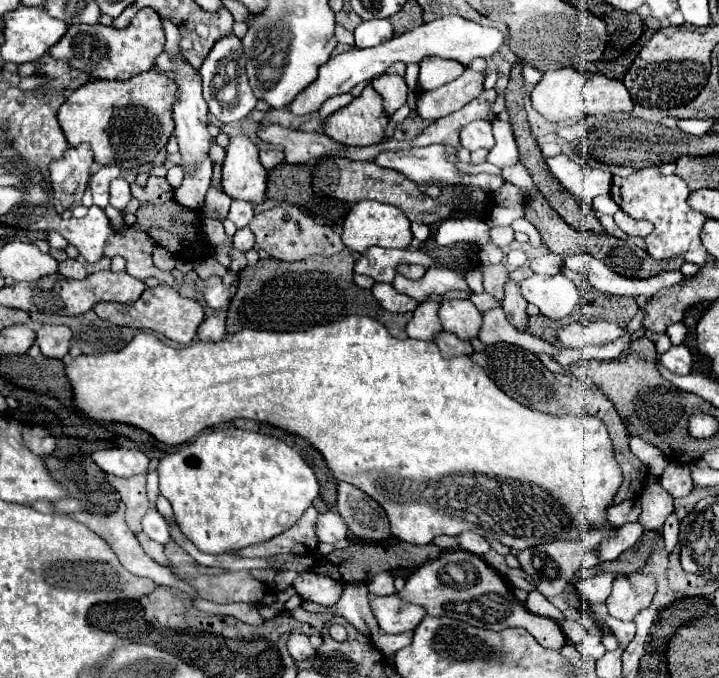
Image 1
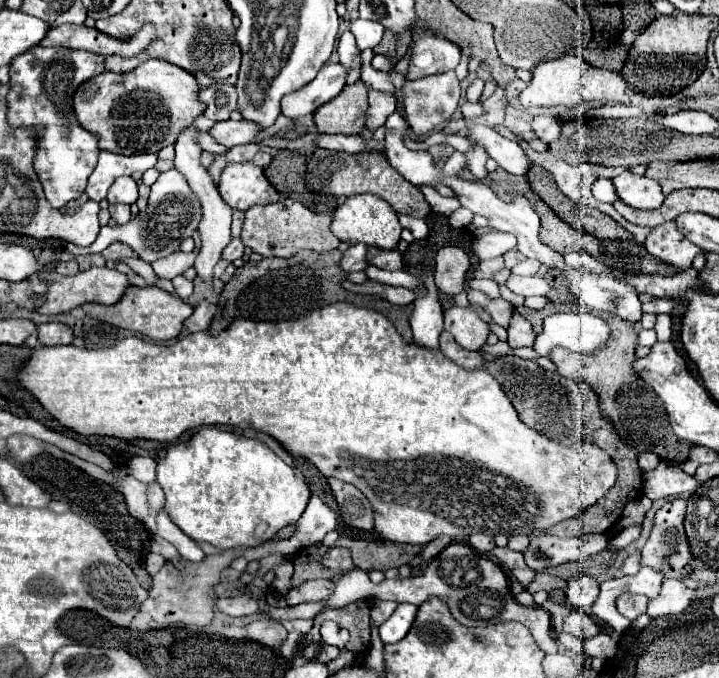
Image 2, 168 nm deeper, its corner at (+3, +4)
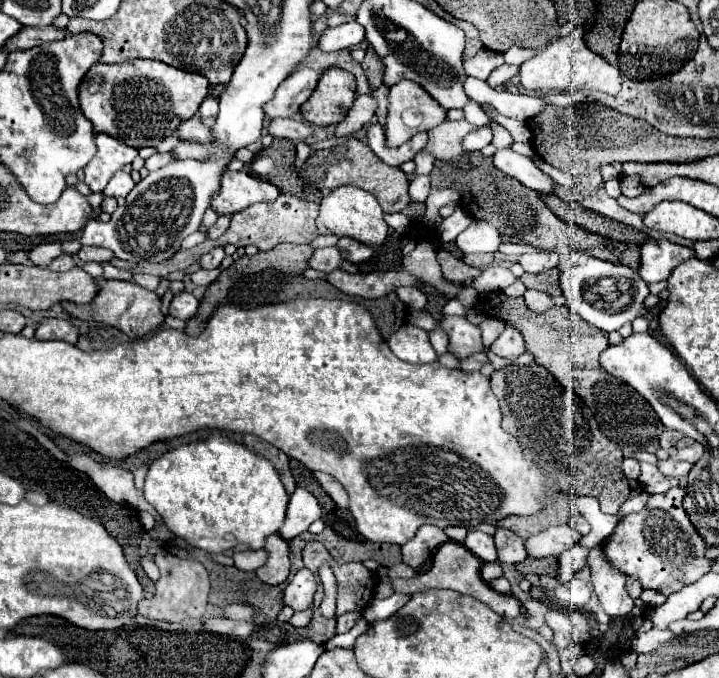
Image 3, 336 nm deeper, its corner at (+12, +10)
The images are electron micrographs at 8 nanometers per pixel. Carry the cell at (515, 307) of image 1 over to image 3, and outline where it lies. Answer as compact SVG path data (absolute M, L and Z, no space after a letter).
M506 325L506 329L502 331L502 335L490 345L490 351L498 357L508 357L508 359L516 359L518 355L522 355L526 351L524 347L524 337L518 329L514 329L512 325Z

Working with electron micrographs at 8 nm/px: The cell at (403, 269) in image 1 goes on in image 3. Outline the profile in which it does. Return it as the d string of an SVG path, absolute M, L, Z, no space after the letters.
M350 237L340 239L338 241L338 249L340 249L342 257L346 261L352 261L352 263L364 263L364 261L368 261L374 255L372 247L362 245L362 243L358 243L356 239L350 239Z

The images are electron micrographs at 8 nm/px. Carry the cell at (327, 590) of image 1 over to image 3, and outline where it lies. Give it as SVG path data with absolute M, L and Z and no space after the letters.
M300 569L284 589L284 605L294 611L304 611L312 605L316 593L316 577L310 569Z

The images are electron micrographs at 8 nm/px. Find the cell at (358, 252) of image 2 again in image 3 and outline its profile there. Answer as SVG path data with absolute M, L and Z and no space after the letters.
M326 247L326 249L316 249L316 253L312 255L310 259L310 267L316 269L316 271L326 271L326 273L332 273L332 269L340 269L342 265L342 257L340 257L340 251L336 247Z

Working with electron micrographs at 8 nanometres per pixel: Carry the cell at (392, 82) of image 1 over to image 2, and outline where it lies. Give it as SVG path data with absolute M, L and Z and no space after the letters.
M369 91L369 109L367 109L367 123L365 127L375 131L385 123L385 119L395 111L395 97L381 91Z

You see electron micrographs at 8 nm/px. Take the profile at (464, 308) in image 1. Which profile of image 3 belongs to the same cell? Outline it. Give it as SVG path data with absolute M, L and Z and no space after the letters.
M446 315L440 319L440 327L448 333L450 337L450 351L460 359L466 357L468 353L482 351L482 337L480 337L480 327L472 325L466 317L458 315Z

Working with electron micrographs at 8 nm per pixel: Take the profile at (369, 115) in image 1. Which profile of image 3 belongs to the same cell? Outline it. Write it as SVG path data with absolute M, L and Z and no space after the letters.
M330 67L322 73L320 85L312 97L302 105L302 117L312 125L336 125L340 123L348 109L352 107L356 95L356 79L352 73Z

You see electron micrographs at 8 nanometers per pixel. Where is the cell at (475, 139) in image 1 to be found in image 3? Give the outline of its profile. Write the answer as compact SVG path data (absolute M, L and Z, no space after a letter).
M510 147L506 149L498 149L494 155L494 165L496 169L500 169L502 173L506 173L508 177L520 181L522 185L538 191L538 193L552 193L556 183L546 177L534 163L530 157L524 157L516 151L512 151Z

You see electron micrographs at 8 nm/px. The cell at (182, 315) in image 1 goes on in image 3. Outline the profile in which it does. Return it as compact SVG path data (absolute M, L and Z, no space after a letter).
M98 279L98 295L86 303L86 305L78 305L78 303L70 303L70 301L62 301L62 307L78 319L84 321L100 321L106 325L112 325L116 329L120 329L122 333L126 333L130 339L138 339L138 337L146 337L146 333L154 333L160 329L160 325L164 323L164 313L162 313L162 301L154 291L148 291L136 283L130 281L110 281L110 279Z

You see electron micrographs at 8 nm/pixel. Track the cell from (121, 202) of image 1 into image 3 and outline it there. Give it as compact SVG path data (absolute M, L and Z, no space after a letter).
M116 171L114 177L108 181L108 185L106 185L106 189L102 193L108 195L108 197L126 197L132 191L132 187L134 187L134 181L132 181L130 173Z

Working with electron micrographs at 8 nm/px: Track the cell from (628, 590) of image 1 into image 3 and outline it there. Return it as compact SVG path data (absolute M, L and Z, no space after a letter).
M602 541L602 545L596 545L588 555L594 591L600 599L600 605L610 617L624 617L630 615L634 601L624 589L624 575L612 565L608 565L606 557L596 557L596 551L604 551L604 543L606 541Z

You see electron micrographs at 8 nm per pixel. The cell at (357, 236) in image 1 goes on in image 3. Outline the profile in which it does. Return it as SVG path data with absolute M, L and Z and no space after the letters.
M338 187L330 191L322 201L320 201L320 213L316 219L320 235L338 235L338 237L352 237L364 245L376 247L386 241L388 235L388 225L384 221L384 211L378 205L376 197L370 195L368 191L362 191L360 187Z

